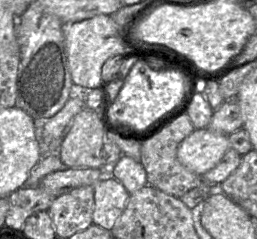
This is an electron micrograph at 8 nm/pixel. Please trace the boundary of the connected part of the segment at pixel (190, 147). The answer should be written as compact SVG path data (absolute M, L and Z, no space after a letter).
M209 128L195 129L178 146L177 159L198 176L213 169L230 149L229 135Z

